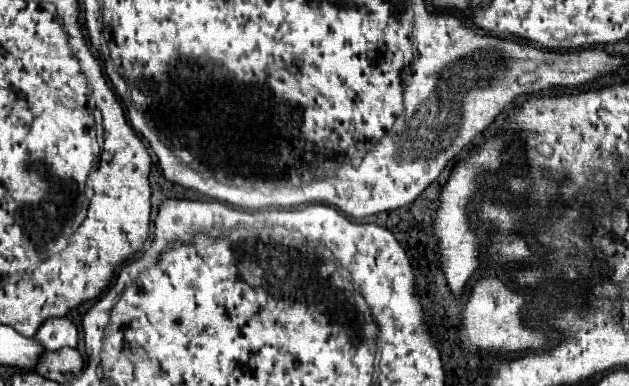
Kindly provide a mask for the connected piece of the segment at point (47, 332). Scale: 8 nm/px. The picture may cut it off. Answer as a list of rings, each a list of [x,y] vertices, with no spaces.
[[[49,318],[43,322],[39,332],[35,334],[37,340],[45,346],[45,350],[59,350],[59,348],[75,348],[79,340],[77,326],[69,318]]]

